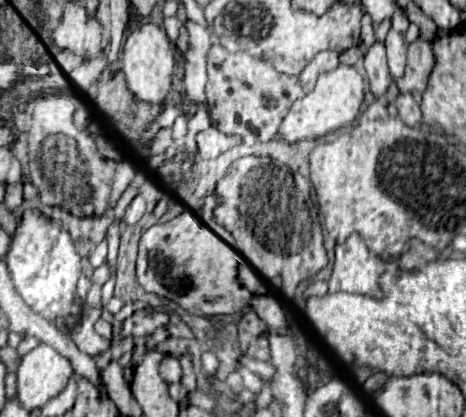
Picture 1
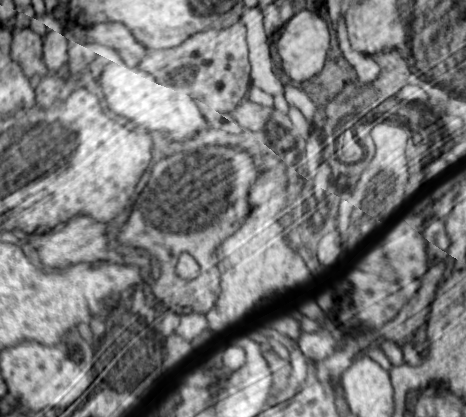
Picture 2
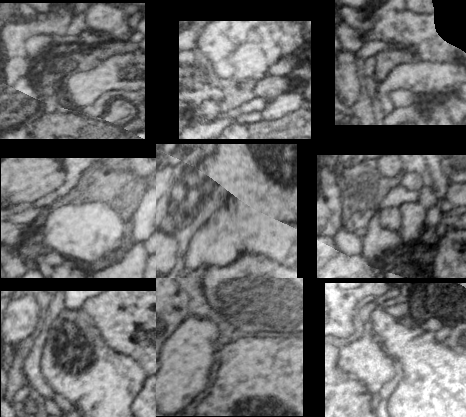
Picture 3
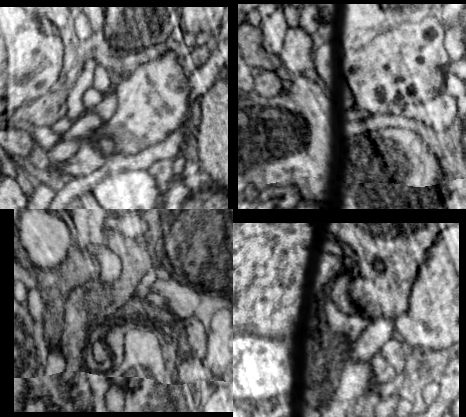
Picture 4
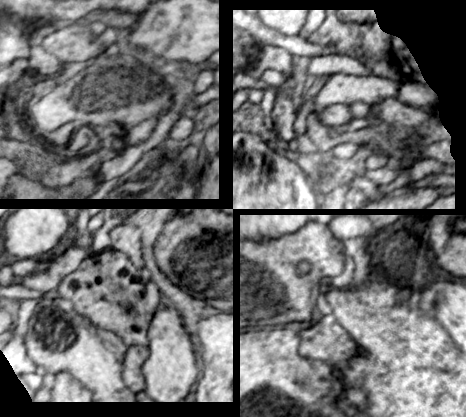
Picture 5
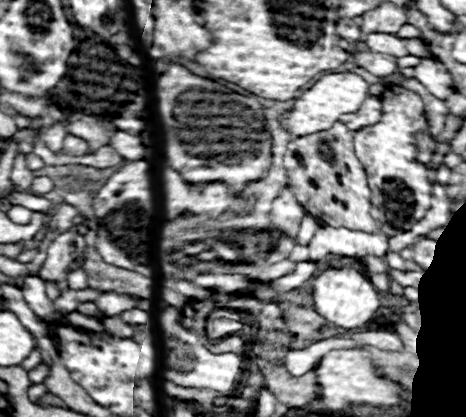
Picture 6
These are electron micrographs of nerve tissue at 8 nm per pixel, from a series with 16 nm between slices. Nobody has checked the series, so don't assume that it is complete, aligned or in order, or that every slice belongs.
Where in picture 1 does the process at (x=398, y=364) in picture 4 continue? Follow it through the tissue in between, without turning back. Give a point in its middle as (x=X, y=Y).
(x=251, y=327)

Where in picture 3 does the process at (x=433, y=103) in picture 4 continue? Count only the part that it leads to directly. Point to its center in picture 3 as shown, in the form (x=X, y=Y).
(x=162, y=253)

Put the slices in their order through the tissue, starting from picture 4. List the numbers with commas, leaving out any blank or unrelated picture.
4, 5, 1, 6, 2, 3

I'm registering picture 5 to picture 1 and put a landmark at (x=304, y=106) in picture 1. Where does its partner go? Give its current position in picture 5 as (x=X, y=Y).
(x=157, y=339)

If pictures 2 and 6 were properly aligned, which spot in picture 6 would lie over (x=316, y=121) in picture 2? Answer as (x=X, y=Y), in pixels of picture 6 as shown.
(x=266, y=291)

